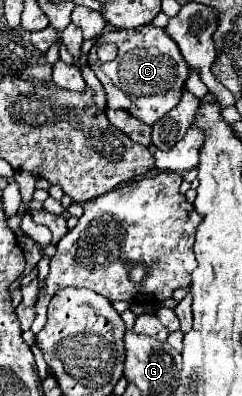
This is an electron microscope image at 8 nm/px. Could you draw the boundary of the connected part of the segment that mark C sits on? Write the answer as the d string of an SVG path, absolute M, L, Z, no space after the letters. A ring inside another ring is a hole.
M155 26L109 30L101 34L89 52L89 66L105 90L107 108L125 110L149 126L177 106L177 98L181 98L181 86L189 78L189 66L181 54L177 54L177 46L169 42L169 36L163 28ZM107 42L117 46L117 56L111 62L101 62L97 58L97 50Z

